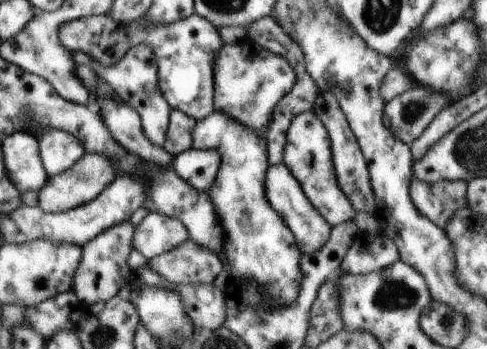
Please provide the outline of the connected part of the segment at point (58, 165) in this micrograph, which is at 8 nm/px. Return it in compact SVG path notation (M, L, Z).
M39 128L36 138L39 140L45 171L50 178L71 169L87 153L83 142L65 130Z

